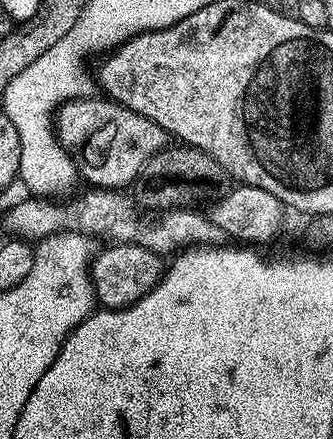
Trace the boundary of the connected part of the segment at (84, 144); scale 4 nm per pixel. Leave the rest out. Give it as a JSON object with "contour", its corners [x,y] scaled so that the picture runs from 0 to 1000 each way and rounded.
{"contour":[[[234,219],[186,232],[165,260],[165,312],[183,339],[219,362],[234,399],[243,396],[279,428],[375,428],[384,415],[411,415],[429,374],[492,342],[502,308],[465,273],[411,260],[387,241],[363,241],[324,221],[255,223]]]}

